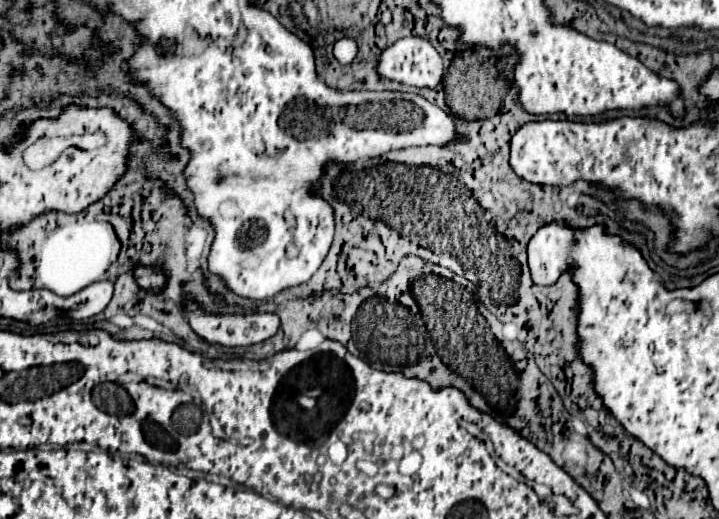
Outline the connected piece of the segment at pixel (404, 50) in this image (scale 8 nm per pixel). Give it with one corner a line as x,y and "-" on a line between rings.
418,36
402,38
386,48
378,60
378,72
384,78
408,86
434,88
442,82
444,66
436,48

